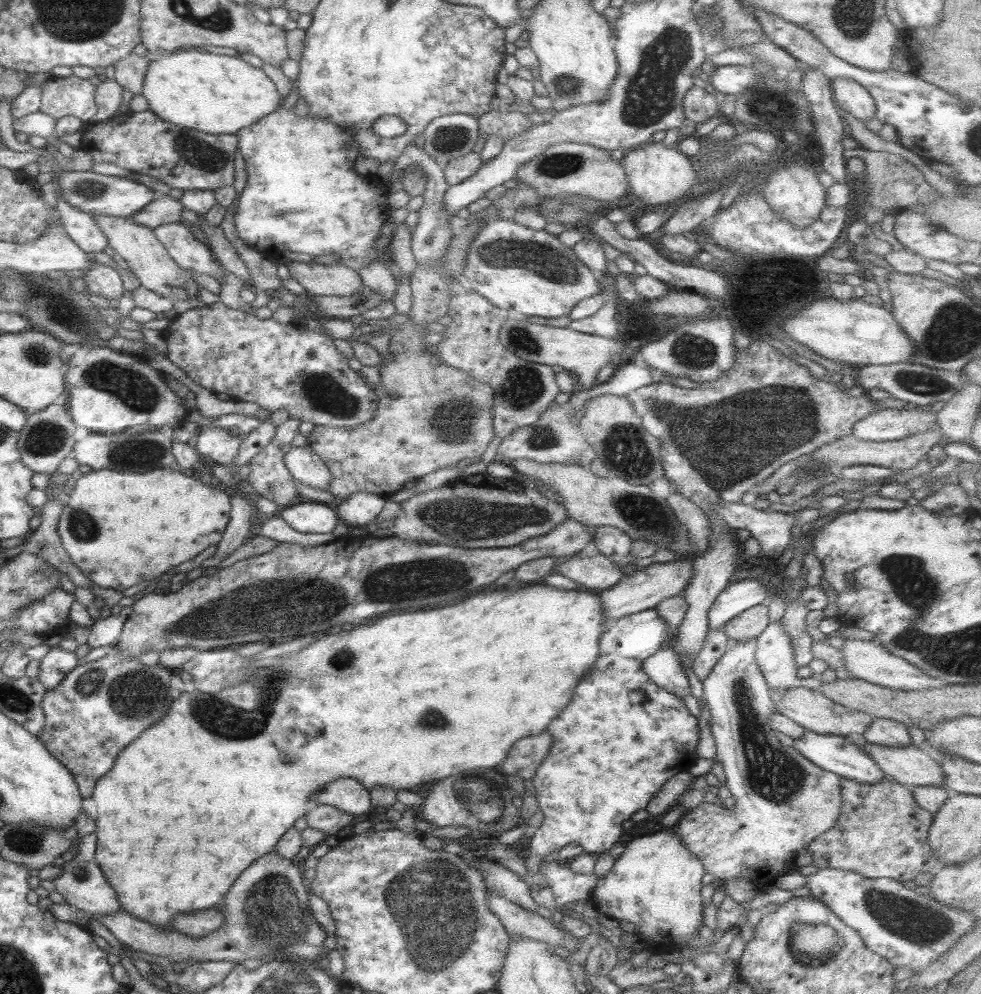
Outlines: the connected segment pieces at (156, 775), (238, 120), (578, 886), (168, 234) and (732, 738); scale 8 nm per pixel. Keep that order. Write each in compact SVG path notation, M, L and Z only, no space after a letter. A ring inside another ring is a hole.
M544 582L523 584L515 591L475 594L455 605L437 607L425 612L391 614L379 618L371 626L363 624L355 626L353 630L349 628L349 632L329 634L323 638L319 636L319 640L293 654L287 654L287 658L283 658L279 664L273 664L271 672L267 672L267 668L261 668L257 670L257 676L253 674L249 680L209 696L191 687L180 693L172 692L163 718L147 730L143 730L135 741L129 742L117 754L111 769L99 777L93 786L90 798L98 817L95 822L96 847L92 862L95 862L109 886L115 891L121 910L152 927L169 931L168 926L174 914L216 908L231 882L241 874L241 870L270 852L279 837L293 826L293 822L308 812L313 795L337 778L355 778L367 792L373 787L407 791L418 784L441 781L442 777L455 773L495 769L503 762L513 742L521 738L535 737L545 731L549 722L553 721L569 702L571 692L582 678L582 674L598 657L598 638L604 630L605 622L602 620L602 609L597 594L585 590L557 589L545 585Z
M197 50L176 51L159 60L149 61L140 94L148 104L147 110L156 114L161 120L184 129L195 129L212 135L235 135L241 128L267 116L282 101L275 85L260 68L249 65L242 58L217 56Z
M542 861L538 870L539 875L548 881L557 909L561 909L567 902L588 900L596 885L596 876L593 873L571 872L555 861Z
M169 223L152 229L155 239L162 244L166 254L183 271L210 276L223 283L223 272L209 252L210 245L198 242L189 230L179 223Z
M751 638L748 641L740 641L735 644L735 647L729 649L729 651L725 650L717 659L717 662L711 667L709 674L701 681L703 706L706 707L710 714L708 726L710 727L710 734L714 742L715 759L717 759L717 762L723 769L725 788L729 790L731 798L734 800L732 808L727 809L727 807L721 804L701 803L690 811L684 812L672 828L674 836L682 842L682 845L691 855L694 855L695 858L701 862L705 874L709 874L709 876L713 876L713 878L717 878L717 880L721 880L722 882L729 879L742 878L743 880L754 883L756 892L763 893L772 887L776 878L794 871L794 858L796 854L805 849L812 840L815 840L820 834L827 832L835 824L836 818L840 815L841 798L839 798L840 776L815 766L815 764L807 761L803 756L795 752L795 749L792 747L781 747L779 741L776 740L775 732L771 731L769 718L771 718L770 714L774 712L774 706L770 697L769 687L766 685L762 674L758 672L758 666L754 659L754 640L755 638Z

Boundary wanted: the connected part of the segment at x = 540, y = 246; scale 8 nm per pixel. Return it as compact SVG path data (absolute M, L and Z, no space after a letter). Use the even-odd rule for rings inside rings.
M491 219L485 221L475 232L475 238L467 246L463 260L462 281L495 308L512 310L525 317L567 317L571 309L581 300L599 293L600 284L591 271L585 269L571 247L559 243L558 238L543 229L533 230L515 223L513 219Z

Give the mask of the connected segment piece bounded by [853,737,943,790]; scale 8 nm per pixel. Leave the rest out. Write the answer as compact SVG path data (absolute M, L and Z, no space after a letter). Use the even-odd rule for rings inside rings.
M853 737L853 739L855 744L861 744L861 749L869 755L871 761L875 762L875 765L884 776L898 783L899 786L906 787L909 790L915 787L925 788L929 786L943 788L943 775L941 767L939 767L939 756L935 750L929 748L924 742L917 747L909 745L899 748L883 748L883 746L869 744L869 742L860 739L860 737Z

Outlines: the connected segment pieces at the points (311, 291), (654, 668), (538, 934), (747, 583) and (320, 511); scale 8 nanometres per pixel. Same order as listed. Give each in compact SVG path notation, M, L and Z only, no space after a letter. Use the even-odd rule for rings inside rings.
M293 261L287 264L287 272L289 278L305 289L308 297L351 296L364 286L357 271L340 262L323 266Z
M670 645L665 646L663 649L657 649L654 653L651 653L645 658L645 660L642 660L641 670L651 682L655 683L655 686L659 686L659 688L674 694L677 698L681 698L681 700L683 700L683 696L690 694L686 672Z
M487 890L485 897L487 910L495 915L508 937L529 938L550 947L560 945L564 932L553 927L550 920L529 912L503 897L487 894Z
M741 579L728 585L715 597L707 611L708 628L722 628L734 616L767 601L766 588L755 579Z
M313 501L285 507L278 517L291 529L303 534L331 533L338 518L333 506Z

